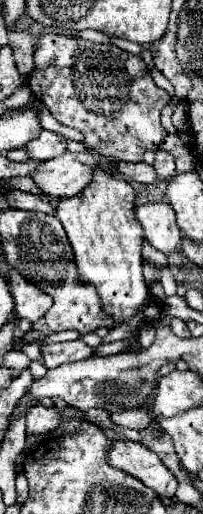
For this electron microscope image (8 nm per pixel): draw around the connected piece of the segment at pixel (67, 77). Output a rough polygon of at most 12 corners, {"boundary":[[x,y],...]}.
{"boundary":[[41,36],[29,78],[87,150],[141,162],[171,102],[141,56]]}

